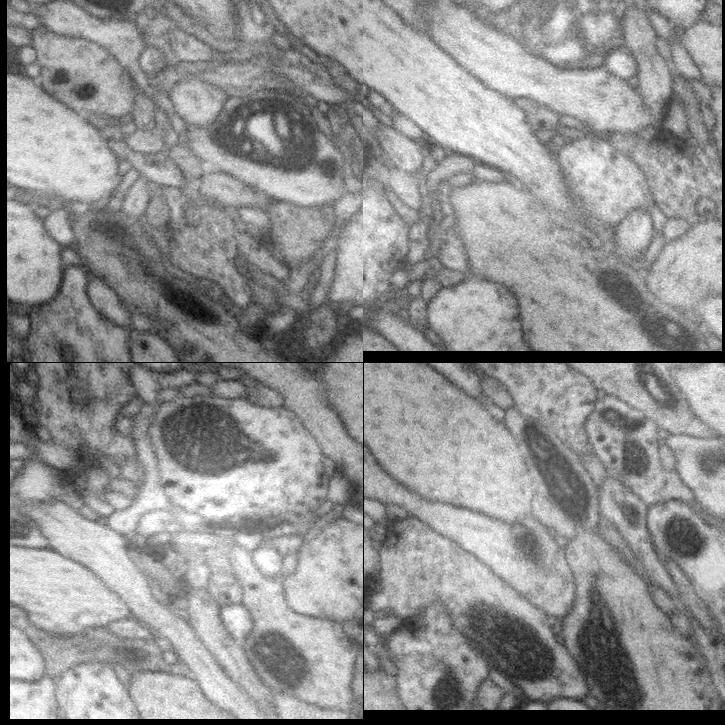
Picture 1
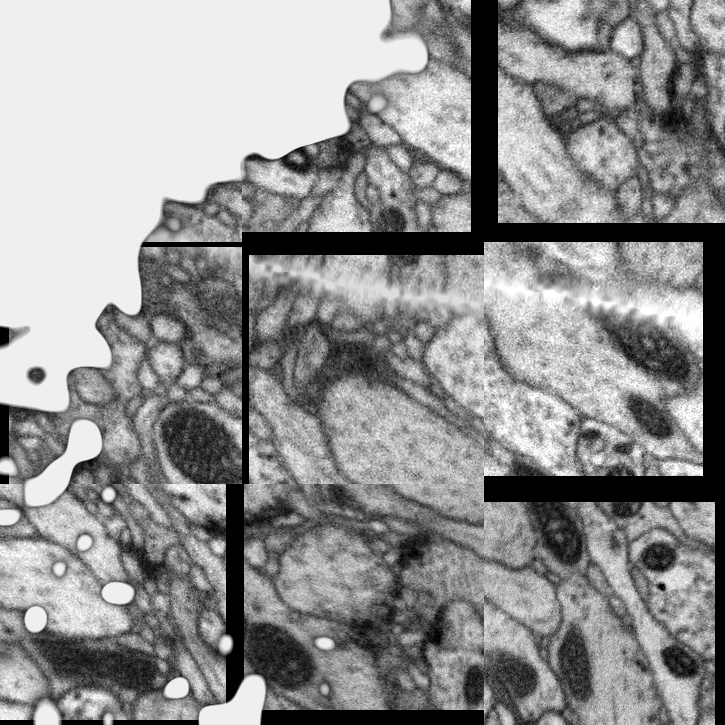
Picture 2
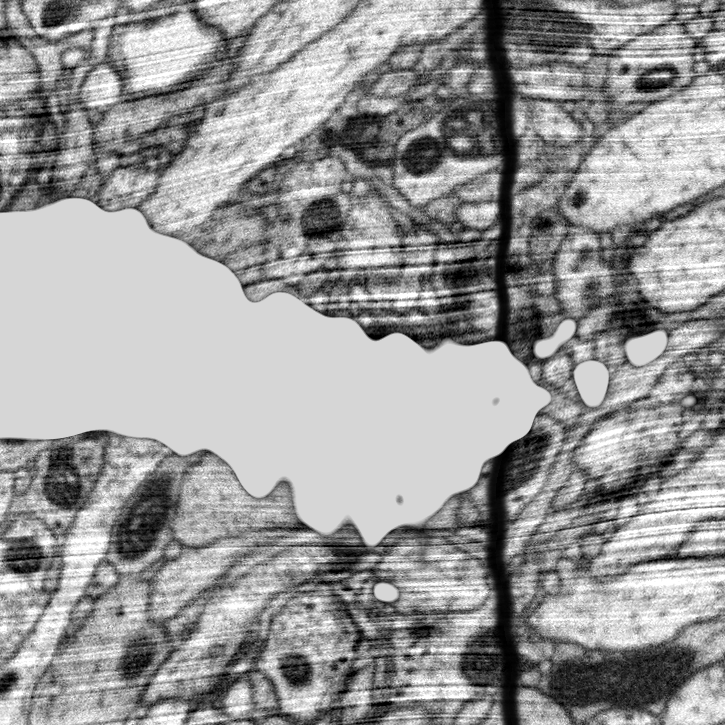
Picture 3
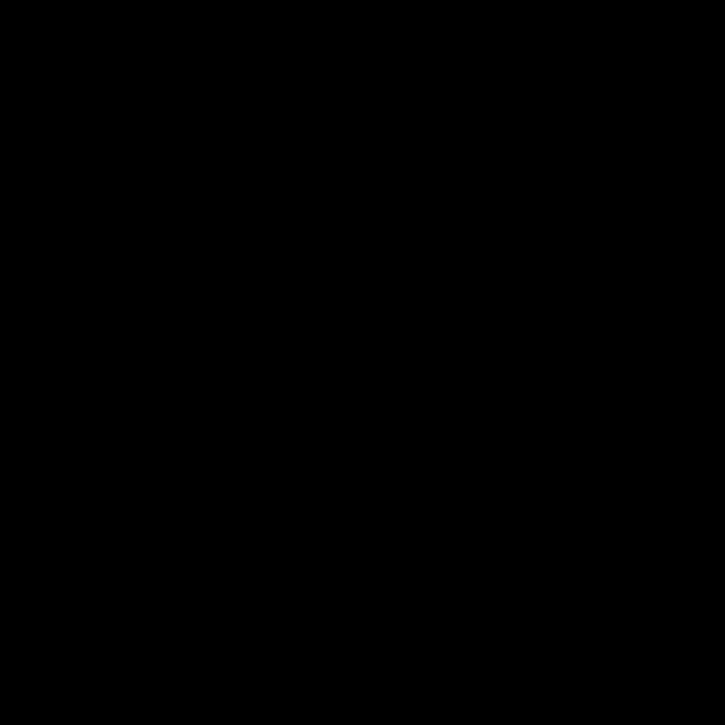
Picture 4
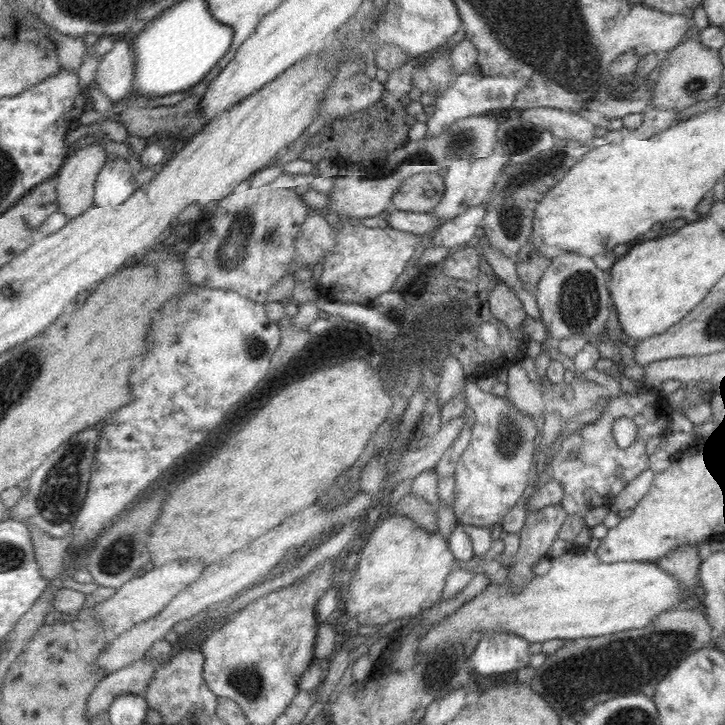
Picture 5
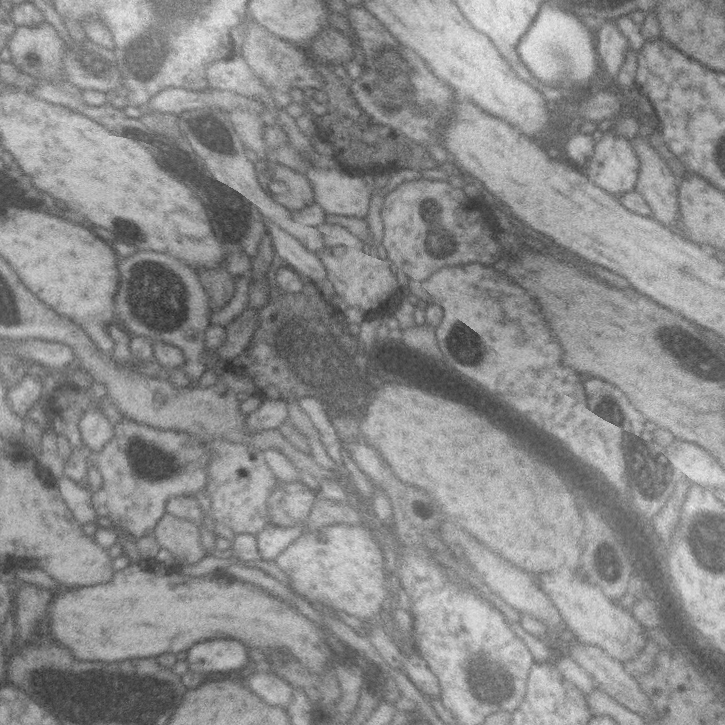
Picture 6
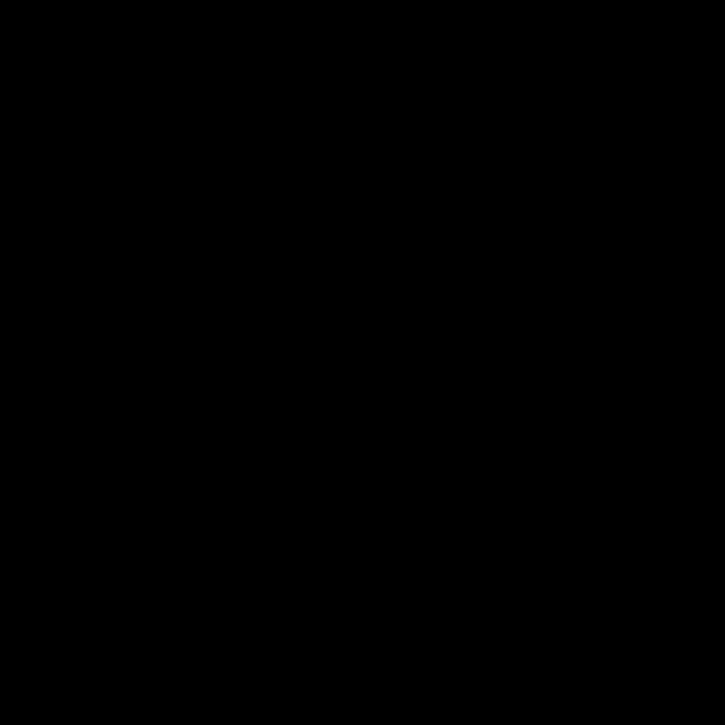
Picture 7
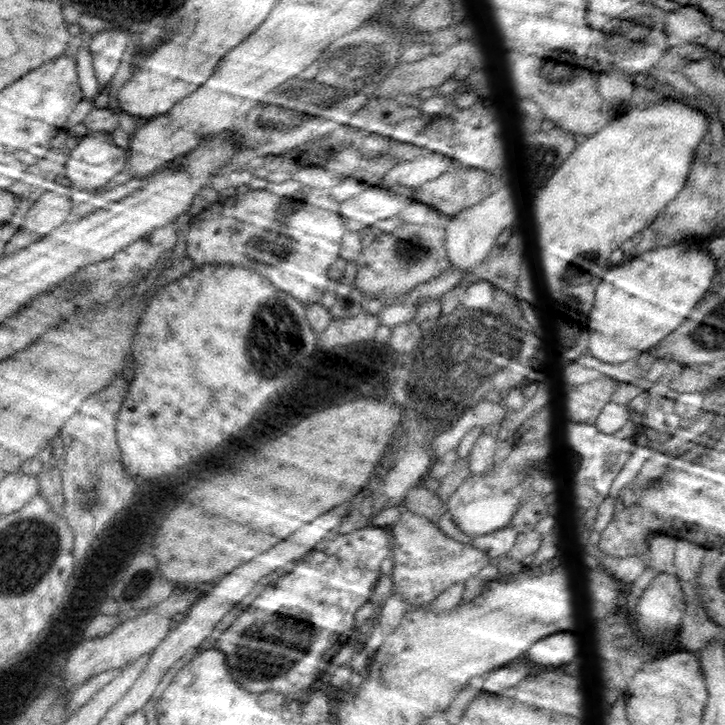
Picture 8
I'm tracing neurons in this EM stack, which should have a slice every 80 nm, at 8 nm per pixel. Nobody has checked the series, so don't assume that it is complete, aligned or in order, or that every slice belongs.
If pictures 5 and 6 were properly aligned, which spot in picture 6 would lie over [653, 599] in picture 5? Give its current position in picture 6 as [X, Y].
[59, 629]

